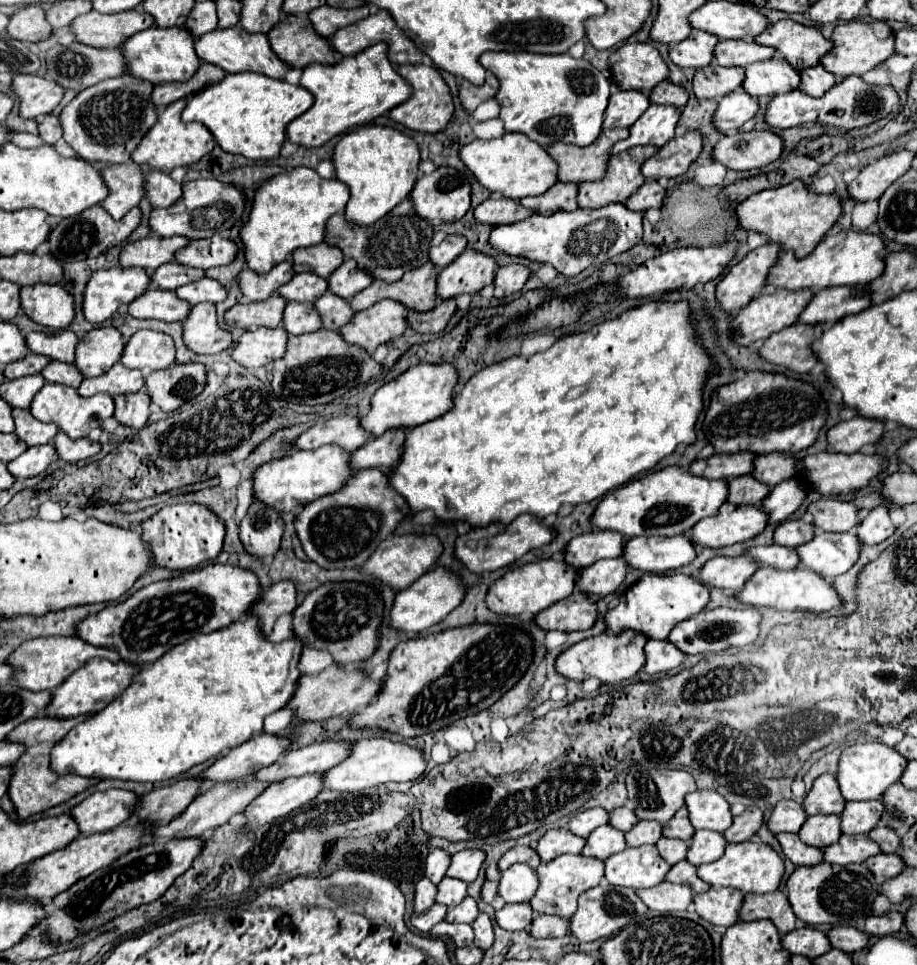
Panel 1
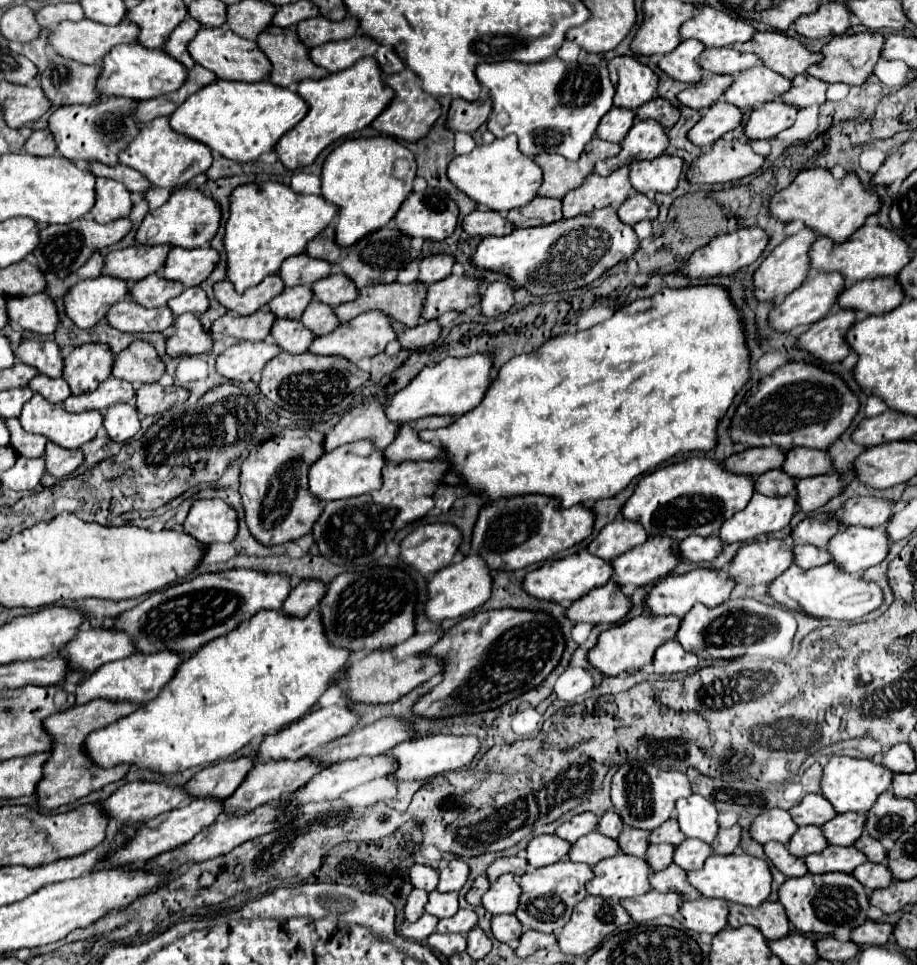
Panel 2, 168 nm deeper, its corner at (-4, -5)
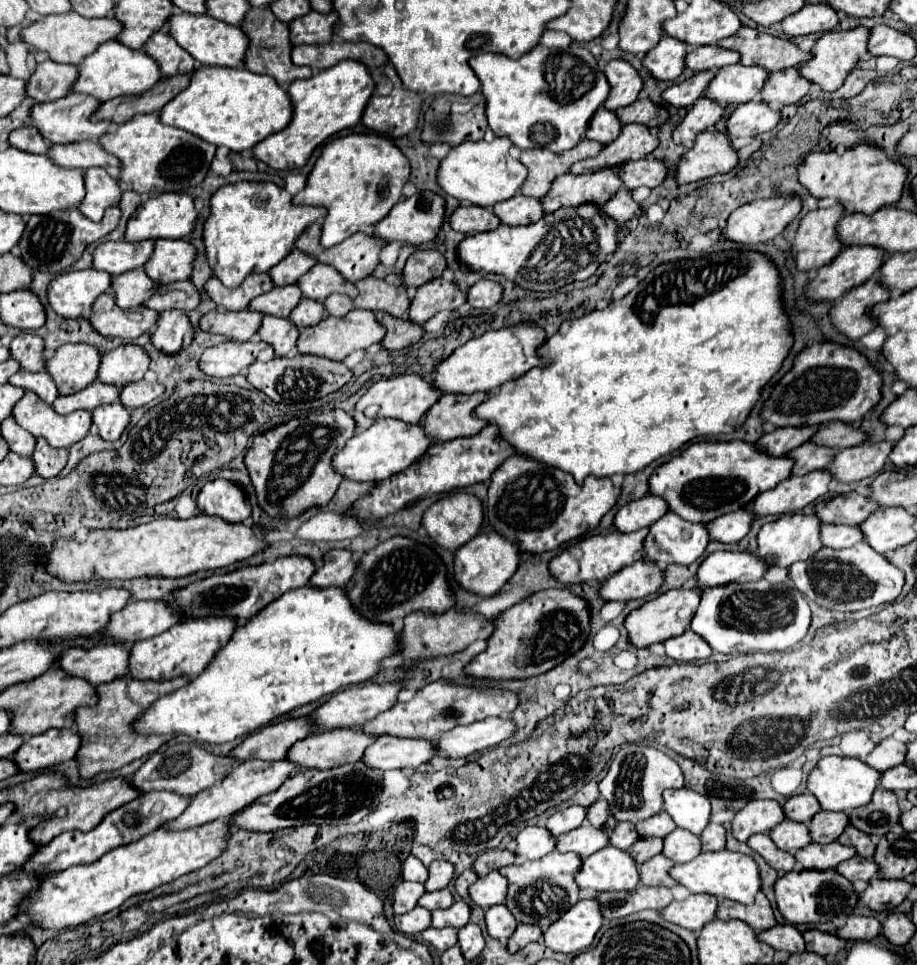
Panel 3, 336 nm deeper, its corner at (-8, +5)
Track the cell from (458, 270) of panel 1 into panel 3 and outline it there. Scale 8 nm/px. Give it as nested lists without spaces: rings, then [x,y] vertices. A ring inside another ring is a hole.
[[[435,278],[417,288],[417,294],[409,306],[409,320],[415,324],[425,324],[441,310],[457,310],[461,304],[465,304],[465,300],[465,292],[461,292],[455,282]]]

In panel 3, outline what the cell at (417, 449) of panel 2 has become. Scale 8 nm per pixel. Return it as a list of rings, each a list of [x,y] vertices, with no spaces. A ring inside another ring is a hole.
[[[487,392],[445,394],[425,416],[423,428],[435,442],[447,442],[461,436],[475,436],[487,426],[487,420],[475,416],[475,408],[487,400]]]

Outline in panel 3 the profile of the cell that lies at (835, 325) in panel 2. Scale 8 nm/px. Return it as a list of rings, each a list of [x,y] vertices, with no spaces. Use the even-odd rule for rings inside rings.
[[[873,276],[837,300],[831,310],[831,320],[843,334],[857,340],[877,326],[875,320],[871,324],[871,310],[875,304],[889,300],[889,296],[887,288]]]

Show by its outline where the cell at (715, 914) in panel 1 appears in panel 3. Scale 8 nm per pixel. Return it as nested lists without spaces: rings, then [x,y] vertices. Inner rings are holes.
[[[691,894],[681,902],[671,902],[667,908],[661,910],[661,916],[671,924],[699,934],[699,928],[703,928],[703,924],[715,918],[715,904],[715,896]]]

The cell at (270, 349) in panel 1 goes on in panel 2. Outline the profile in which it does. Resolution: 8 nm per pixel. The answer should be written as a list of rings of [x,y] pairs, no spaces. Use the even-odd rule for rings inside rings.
[[[241,340],[217,358],[217,372],[229,380],[249,382],[251,376],[261,372],[265,364],[279,352],[281,348],[273,340]]]

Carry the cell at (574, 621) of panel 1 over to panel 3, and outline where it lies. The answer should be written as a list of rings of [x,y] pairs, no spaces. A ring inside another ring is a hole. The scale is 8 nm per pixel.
[[[641,560],[623,568],[619,574],[611,576],[609,580],[605,580],[605,584],[601,586],[601,596],[607,602],[651,596],[659,590],[663,580],[665,574],[655,562]]]

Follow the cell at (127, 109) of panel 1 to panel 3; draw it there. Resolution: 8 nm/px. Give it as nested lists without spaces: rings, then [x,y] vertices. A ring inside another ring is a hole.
[[[63,96],[55,102],[43,102],[43,104],[35,104],[29,110],[31,116],[31,124],[39,130],[39,134],[49,140],[51,144],[69,144],[69,142],[79,142],[79,140],[91,140],[91,138],[99,138],[103,132],[109,130],[111,124],[103,122],[103,124],[93,124],[89,120],[91,112],[95,112],[95,108],[99,106],[97,100],[91,100],[91,96]]]

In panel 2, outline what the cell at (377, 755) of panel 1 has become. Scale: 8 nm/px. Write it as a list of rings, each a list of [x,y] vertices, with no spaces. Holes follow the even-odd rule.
[[[435,734],[435,736],[425,736],[419,740],[411,742],[401,742],[395,748],[387,750],[385,756],[395,758],[395,772],[391,774],[393,780],[427,780],[431,776],[437,776],[441,772],[457,770],[463,768],[465,764],[471,762],[471,758],[477,754],[479,742],[475,736],[445,736],[445,734]]]

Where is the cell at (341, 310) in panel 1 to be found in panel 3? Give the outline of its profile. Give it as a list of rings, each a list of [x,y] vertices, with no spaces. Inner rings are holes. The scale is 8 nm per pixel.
[[[301,298],[299,304],[295,306],[295,310],[289,314],[289,320],[297,326],[297,328],[305,328],[305,326],[313,326],[319,324],[323,320],[323,304],[321,302],[313,302],[307,298]]]

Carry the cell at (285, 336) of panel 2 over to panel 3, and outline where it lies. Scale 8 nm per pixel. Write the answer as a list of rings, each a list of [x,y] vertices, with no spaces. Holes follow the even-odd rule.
[[[263,316],[257,336],[273,346],[275,356],[291,356],[295,350],[295,340],[299,338],[299,328],[295,328],[287,318]]]

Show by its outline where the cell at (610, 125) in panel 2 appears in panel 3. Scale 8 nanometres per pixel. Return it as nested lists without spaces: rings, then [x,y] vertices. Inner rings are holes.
[[[601,106],[595,112],[595,116],[591,118],[591,124],[587,126],[585,138],[595,140],[595,142],[607,146],[607,144],[611,144],[619,136],[619,132],[621,132],[621,126],[617,122],[617,116]]]

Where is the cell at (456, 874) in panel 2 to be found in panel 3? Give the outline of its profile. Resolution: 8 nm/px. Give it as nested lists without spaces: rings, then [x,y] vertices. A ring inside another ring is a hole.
[[[435,860],[429,864],[429,878],[425,882],[425,890],[433,892],[433,890],[441,890],[447,888],[447,884],[453,880],[453,864],[449,864],[447,860]]]

